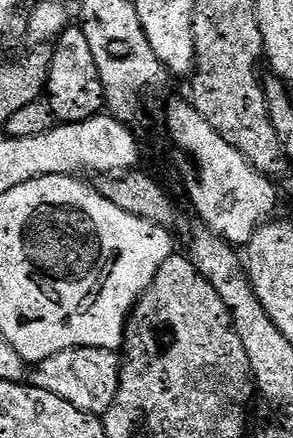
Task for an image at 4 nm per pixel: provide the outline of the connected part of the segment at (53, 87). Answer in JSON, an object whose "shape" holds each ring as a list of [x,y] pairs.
{"shape":[[[70,26],[54,42],[52,61],[48,71],[46,102],[57,121],[62,124],[86,122],[105,111],[104,87],[90,51],[90,38],[86,38],[83,27]]]}

